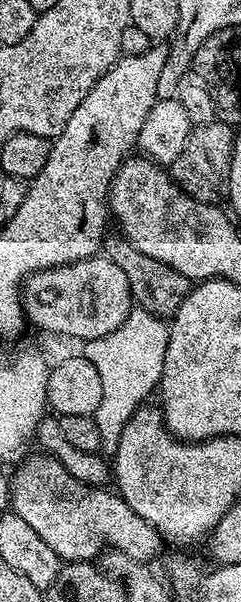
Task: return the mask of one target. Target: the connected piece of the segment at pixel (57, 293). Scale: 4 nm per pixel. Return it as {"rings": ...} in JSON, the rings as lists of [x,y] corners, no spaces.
{"rings":[[[94,257],[68,263],[62,267],[52,267],[46,271],[36,271],[24,280],[21,289],[21,305],[25,308],[25,318],[41,331],[50,331],[53,335],[66,335],[69,339],[88,341],[115,333],[123,321],[127,321],[130,311],[134,310],[133,294],[123,269],[107,257]]]}

